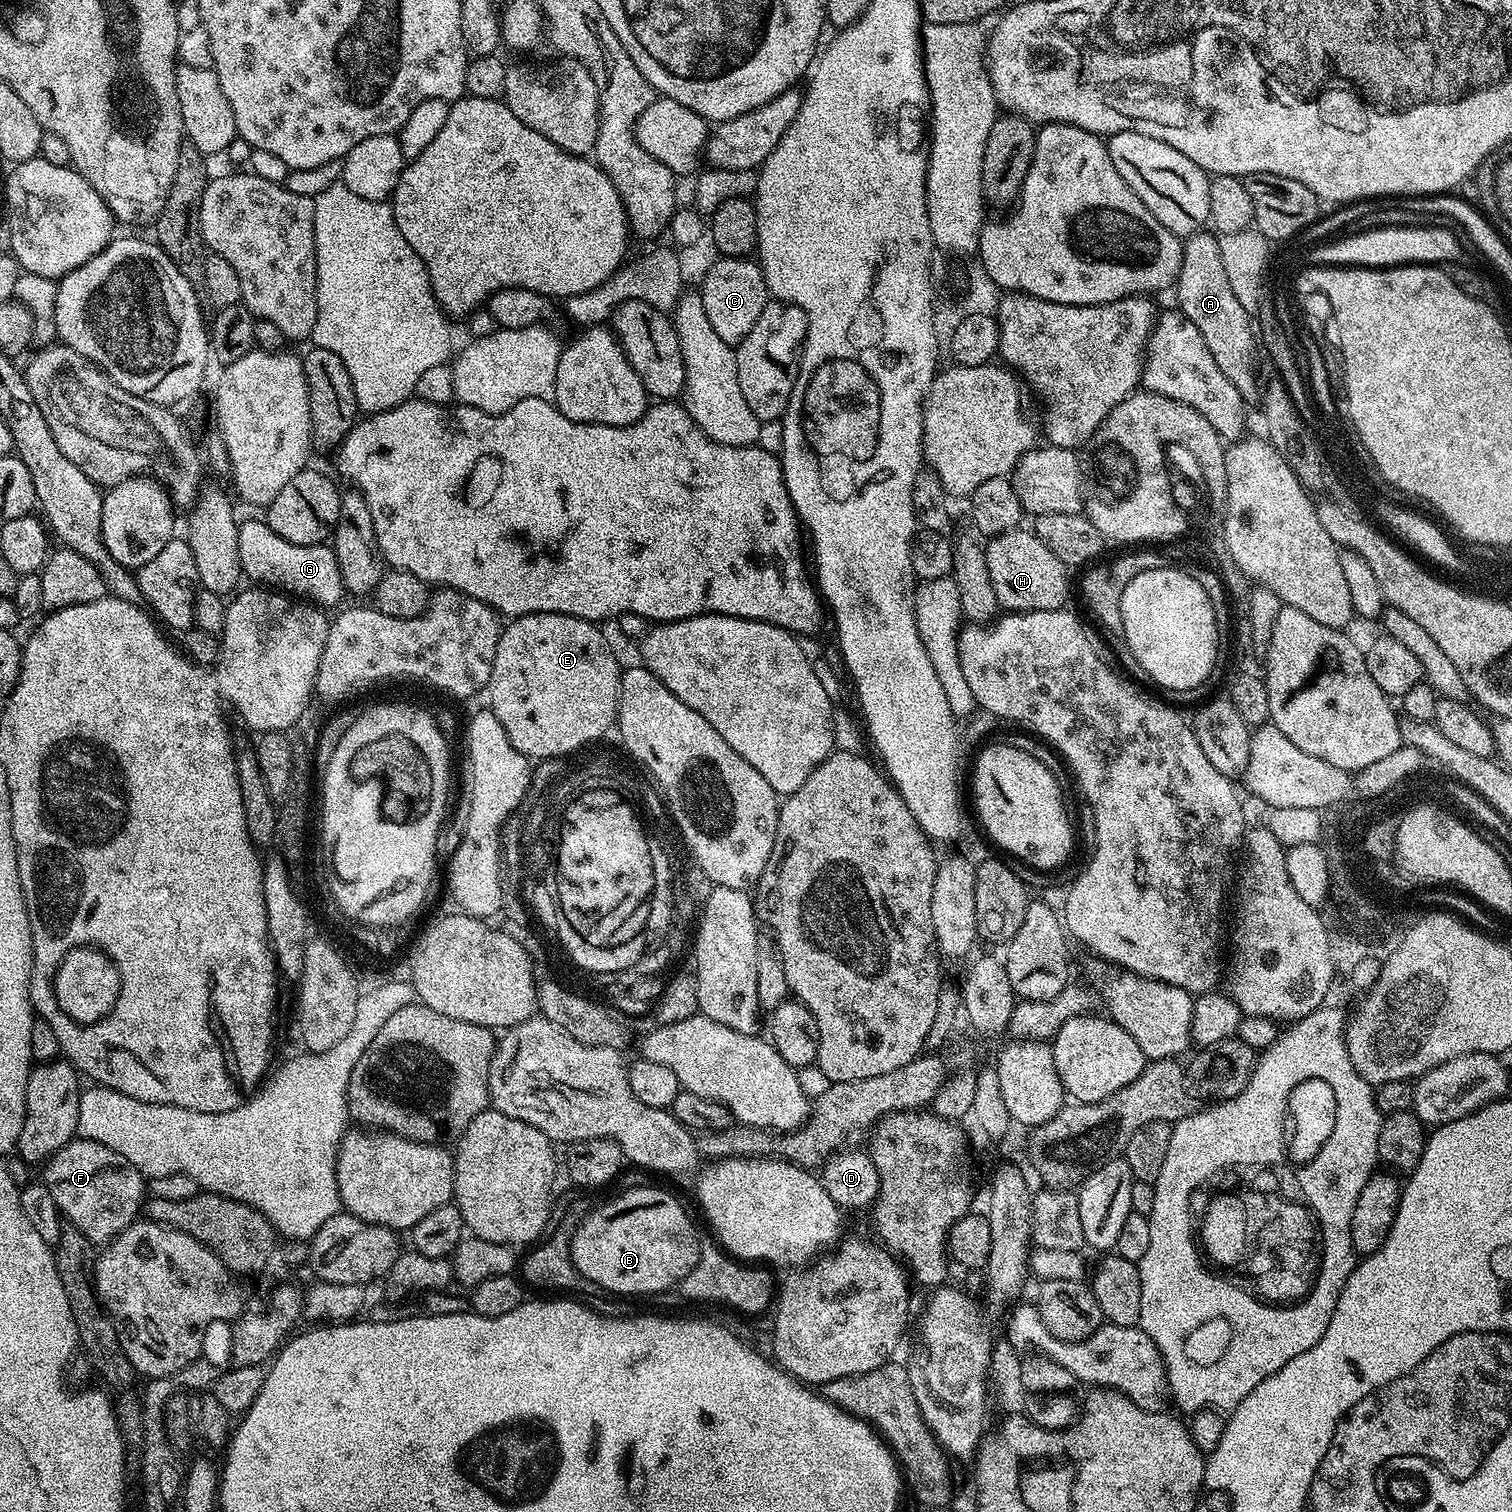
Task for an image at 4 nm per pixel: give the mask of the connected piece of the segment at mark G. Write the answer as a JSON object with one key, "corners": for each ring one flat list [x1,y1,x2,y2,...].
{"corners":[[248,520,238,530,238,558,240,570,252,582,259,582,272,590,303,598,317,606,336,604,346,596,342,574,333,549,327,543,314,546,298,546,278,538,274,530,263,520]]}

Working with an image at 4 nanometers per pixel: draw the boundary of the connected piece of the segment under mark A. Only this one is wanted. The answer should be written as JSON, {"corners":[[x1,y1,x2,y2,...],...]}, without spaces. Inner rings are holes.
{"corners":[[1212,230,1195,232,1193,236,1189,236,1183,241,1183,245,1182,266,1174,285,1176,300,1180,303,1177,304,1178,311,1186,318,1190,318,1190,322,1194,322,1194,326,1198,326,1198,334,1202,334,1202,338,1206,338,1206,350,1210,350,1214,362,1218,362,1218,370,1222,370,1222,374,1226,374,1226,378,1230,378,1230,382,1234,382,1237,390,1244,395,1245,401,1252,402,1252,399,1255,401,1258,396,1258,388,1256,392,1258,336,1254,331,1253,317,1238,302,1238,298,1234,298,1234,290,1226,278,1226,266,1222,266,1222,250,1217,233]]}

